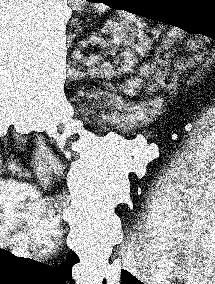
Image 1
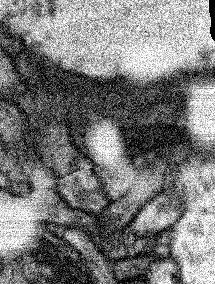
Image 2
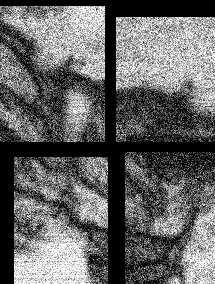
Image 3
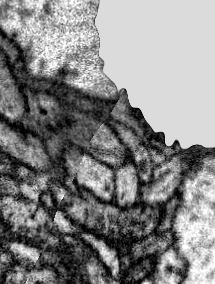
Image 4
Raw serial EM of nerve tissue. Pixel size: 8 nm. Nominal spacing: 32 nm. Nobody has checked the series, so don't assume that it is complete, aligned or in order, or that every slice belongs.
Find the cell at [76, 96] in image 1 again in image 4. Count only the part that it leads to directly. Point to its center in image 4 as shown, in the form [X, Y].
[87, 174]

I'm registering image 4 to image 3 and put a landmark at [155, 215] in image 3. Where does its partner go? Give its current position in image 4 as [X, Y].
[143, 183]

